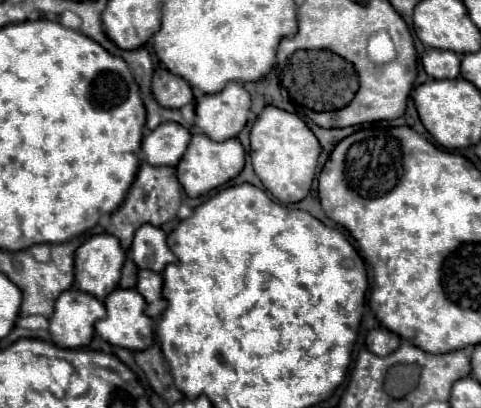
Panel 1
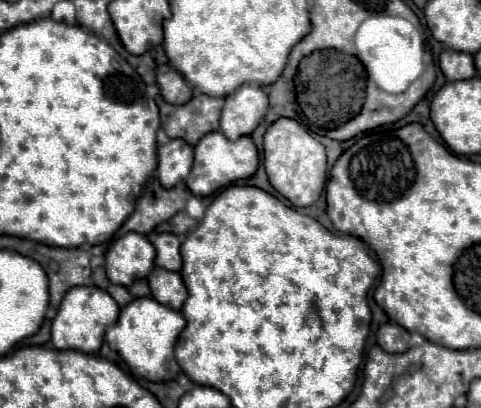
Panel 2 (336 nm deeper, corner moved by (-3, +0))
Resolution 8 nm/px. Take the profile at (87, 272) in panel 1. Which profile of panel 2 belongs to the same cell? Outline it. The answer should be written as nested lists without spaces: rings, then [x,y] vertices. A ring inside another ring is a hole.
[[[128,233],[112,243],[106,253],[106,275],[112,283],[130,287],[154,269],[154,245],[146,235]]]

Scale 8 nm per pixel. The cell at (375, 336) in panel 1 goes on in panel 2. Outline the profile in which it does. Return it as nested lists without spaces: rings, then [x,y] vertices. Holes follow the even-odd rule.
[[[386,323],[378,329],[376,333],[378,337],[378,345],[388,351],[388,353],[402,353],[408,349],[408,339],[410,339],[410,333],[400,327],[398,323]]]

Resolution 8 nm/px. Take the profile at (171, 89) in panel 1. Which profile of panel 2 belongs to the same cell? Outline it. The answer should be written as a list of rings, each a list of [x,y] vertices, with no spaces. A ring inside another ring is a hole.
[[[160,65],[158,67],[156,83],[160,87],[162,97],[168,103],[182,105],[182,103],[190,101],[190,97],[192,97],[192,87],[186,83],[186,79],[172,65]]]

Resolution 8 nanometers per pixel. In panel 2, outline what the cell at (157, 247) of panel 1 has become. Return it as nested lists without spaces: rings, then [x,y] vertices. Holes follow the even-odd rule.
[[[160,233],[152,237],[152,245],[156,247],[156,265],[170,269],[170,271],[180,271],[182,267],[182,257],[180,257],[180,239],[172,233]]]

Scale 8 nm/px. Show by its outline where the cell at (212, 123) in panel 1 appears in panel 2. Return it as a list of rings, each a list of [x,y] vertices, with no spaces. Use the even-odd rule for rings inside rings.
[[[246,83],[226,97],[220,117],[220,131],[232,141],[242,135],[250,135],[258,127],[266,111],[268,95],[262,91],[262,87]]]

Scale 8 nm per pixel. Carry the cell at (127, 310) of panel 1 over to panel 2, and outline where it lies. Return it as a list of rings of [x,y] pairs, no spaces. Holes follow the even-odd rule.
[[[142,297],[134,299],[120,311],[118,321],[110,329],[106,329],[106,341],[110,349],[126,361],[133,375],[154,383],[164,383],[178,377],[180,373],[180,367],[174,359],[174,343],[184,325],[186,319],[182,317],[182,313],[166,305],[158,305],[158,301],[154,301],[152,297]]]

